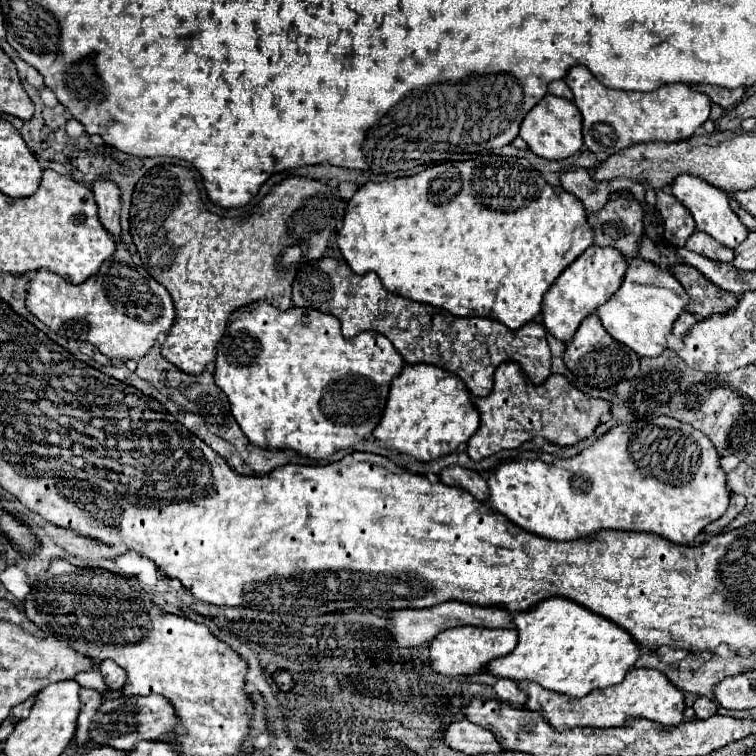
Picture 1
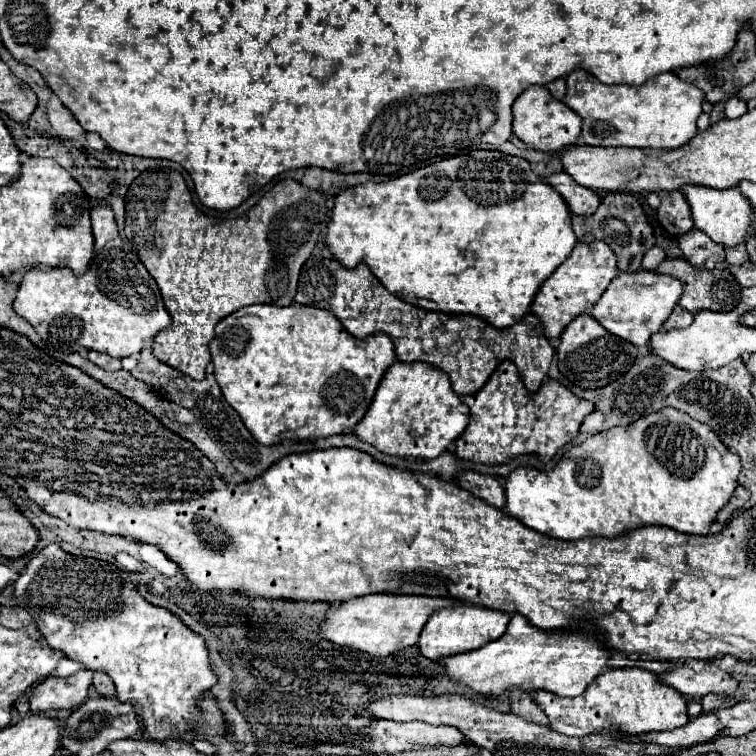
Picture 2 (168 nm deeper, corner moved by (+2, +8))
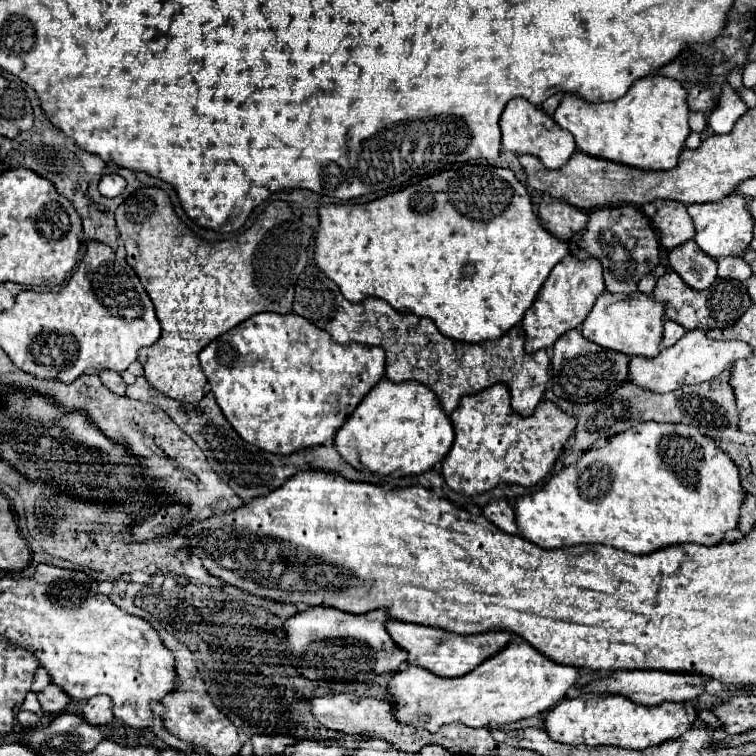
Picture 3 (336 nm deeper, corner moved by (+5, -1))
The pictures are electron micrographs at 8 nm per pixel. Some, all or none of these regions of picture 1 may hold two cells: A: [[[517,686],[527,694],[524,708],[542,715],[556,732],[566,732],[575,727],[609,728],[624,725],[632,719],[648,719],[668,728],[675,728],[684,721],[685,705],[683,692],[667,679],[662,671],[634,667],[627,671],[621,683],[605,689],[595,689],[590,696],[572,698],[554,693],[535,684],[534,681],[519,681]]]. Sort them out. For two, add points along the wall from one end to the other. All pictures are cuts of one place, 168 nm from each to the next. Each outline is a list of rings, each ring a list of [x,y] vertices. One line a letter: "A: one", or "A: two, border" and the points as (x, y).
A: one

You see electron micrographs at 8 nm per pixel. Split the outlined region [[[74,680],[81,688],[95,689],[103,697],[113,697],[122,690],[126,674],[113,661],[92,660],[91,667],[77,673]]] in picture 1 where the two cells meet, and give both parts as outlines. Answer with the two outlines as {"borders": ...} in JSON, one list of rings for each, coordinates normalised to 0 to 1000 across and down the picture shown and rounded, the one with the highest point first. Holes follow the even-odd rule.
{"borders":[[[[122,873],[120,882],[118,882],[115,888],[102,890],[98,899],[107,910],[126,911],[126,914],[131,914],[131,918],[135,918],[136,922],[149,922],[151,919],[151,917],[143,915],[138,905],[130,873]]],[[[131,874],[131,881],[143,915],[157,918],[167,899],[164,885],[157,885],[149,874]]]]}

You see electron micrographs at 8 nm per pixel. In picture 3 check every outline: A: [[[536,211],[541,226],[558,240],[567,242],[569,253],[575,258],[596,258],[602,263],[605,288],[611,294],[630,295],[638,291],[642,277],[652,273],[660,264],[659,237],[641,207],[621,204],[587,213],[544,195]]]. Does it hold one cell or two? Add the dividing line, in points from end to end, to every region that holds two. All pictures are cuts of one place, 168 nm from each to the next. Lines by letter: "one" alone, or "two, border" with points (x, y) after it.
A: two, border (588, 213), (585, 224), (566, 241)

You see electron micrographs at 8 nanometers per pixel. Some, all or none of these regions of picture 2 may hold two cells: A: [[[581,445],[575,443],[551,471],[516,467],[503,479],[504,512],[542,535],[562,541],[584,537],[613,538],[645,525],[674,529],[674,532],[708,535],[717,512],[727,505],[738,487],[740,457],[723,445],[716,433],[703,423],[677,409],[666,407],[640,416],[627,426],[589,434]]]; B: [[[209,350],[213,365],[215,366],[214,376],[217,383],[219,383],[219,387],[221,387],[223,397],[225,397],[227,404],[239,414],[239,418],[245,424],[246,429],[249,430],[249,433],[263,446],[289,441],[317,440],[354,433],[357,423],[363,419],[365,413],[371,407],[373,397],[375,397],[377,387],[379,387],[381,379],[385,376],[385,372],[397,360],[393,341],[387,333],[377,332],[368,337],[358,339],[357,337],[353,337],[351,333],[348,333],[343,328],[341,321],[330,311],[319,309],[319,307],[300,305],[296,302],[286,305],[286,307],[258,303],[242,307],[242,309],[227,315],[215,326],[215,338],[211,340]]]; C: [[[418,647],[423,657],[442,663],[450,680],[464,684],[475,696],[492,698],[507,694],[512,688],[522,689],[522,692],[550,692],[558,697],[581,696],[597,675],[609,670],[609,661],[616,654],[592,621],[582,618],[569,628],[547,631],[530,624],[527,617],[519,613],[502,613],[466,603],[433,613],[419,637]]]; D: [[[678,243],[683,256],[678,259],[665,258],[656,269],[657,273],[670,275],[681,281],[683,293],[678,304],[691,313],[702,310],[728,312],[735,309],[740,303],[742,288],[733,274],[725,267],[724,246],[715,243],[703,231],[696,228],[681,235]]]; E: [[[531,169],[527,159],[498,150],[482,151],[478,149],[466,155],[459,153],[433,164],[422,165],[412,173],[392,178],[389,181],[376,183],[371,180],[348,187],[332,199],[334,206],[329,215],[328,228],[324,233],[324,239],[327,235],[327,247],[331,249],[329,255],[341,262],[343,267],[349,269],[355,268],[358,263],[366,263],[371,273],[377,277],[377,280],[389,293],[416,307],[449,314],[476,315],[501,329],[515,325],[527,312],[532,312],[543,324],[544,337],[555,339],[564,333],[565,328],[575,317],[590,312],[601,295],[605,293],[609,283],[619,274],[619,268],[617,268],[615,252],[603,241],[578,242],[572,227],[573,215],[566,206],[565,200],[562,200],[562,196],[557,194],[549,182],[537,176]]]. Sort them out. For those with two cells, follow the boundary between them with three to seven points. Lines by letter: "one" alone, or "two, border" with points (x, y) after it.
A: one
B: one
C: two, border (510, 614), (508, 624), (502, 635), (476, 649), (446, 656), (439, 661)
D: two, border (682, 256), (699, 268), (712, 269), (720, 265), (724, 266)
E: two, border (577, 241), (572, 251), (540, 285), (530, 304), (530, 311)

